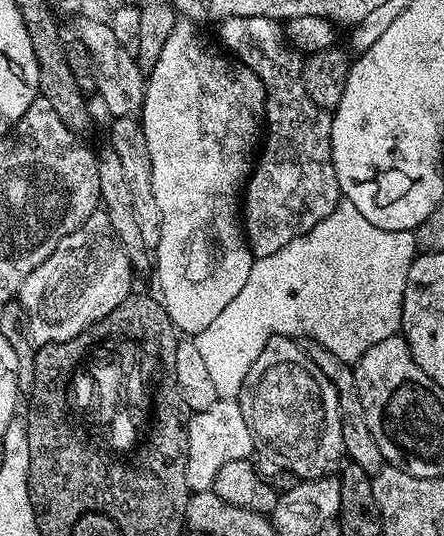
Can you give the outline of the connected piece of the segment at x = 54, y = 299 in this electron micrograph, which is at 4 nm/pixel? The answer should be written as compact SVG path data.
M95 211L87 217L84 225L80 225L80 229L68 233L68 237L64 237L64 241L56 245L54 252L40 266L32 269L32 273L28 273L24 285L18 290L16 299L26 311L31 343L38 347L63 343L84 333L84 329L88 329L96 321L108 317L108 313L112 313L112 309L116 309L116 305L120 305L120 301L124 301L132 293L130 275L132 276L132 268L112 229L112 221L108 221L105 211Z

